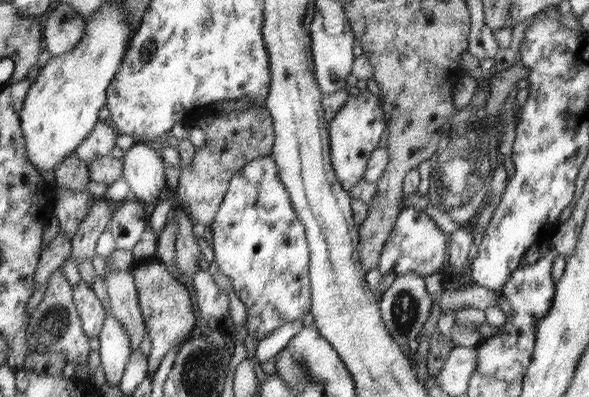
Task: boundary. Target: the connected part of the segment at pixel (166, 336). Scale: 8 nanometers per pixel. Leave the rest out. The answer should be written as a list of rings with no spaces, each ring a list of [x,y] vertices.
[[[135,261],[131,265],[133,280],[137,284],[139,307],[149,329],[151,339],[151,353],[149,353],[148,369],[153,374],[160,367],[161,360],[165,359],[173,349],[173,345],[181,343],[187,333],[195,327],[195,309],[191,303],[191,295],[183,283],[179,283],[164,263],[153,261]]]

